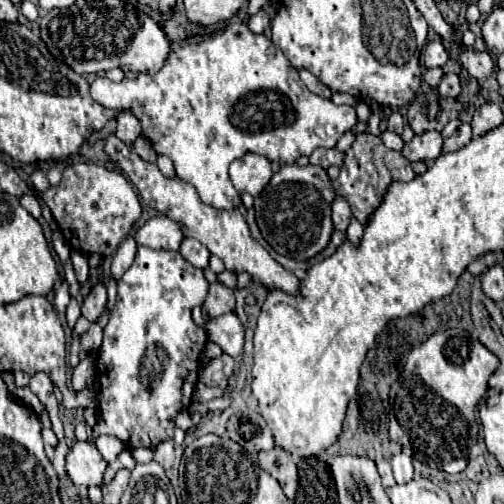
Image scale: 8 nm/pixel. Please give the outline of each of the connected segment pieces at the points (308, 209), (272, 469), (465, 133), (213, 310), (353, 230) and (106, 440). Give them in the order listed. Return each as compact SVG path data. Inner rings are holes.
M282 165L280 171L272 175L266 189L254 199L258 229L278 255L290 257L294 261L308 261L330 243L334 231L330 205L334 197L336 193L332 189L330 177L322 167Z
M274 447L272 451L261 451L258 454L258 463L280 483L284 495L288 499L294 499L298 489L298 469L292 457L284 449Z
M462 123L462 125L458 127L458 131L456 131L452 137L444 139L444 147L442 147L442 153L450 153L450 151L456 151L456 149L464 147L464 145L466 145L470 139L472 139L472 129L470 129L470 125L468 125L468 123Z
M212 283L206 295L206 301L202 305L204 321L210 321L218 315L232 313L232 311L234 311L234 291L230 291L222 283Z
M352 219L350 227L348 227L348 233L346 233L346 239L348 239L354 247L358 247L358 243L360 243L360 239L362 239L362 233L364 233L364 227L362 227L356 219Z
M101 435L96 439L95 444L103 459L109 464L112 463L125 448L122 441L109 435Z

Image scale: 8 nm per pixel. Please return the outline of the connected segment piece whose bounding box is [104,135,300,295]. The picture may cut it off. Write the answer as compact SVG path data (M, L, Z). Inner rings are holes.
M116 135L106 137L106 147L104 151L116 161L118 169L122 169L126 173L126 177L134 183L134 187L138 189L140 197L144 199L146 205L150 205L152 209L160 211L162 215L170 217L172 221L180 223L184 237L194 237L198 239L212 255L218 255L228 271L234 271L236 275L246 271L250 275L250 279L254 283L264 285L266 289L280 289L288 295L298 295L300 293L300 279L286 271L278 261L274 261L270 257L270 253L250 235L250 229L242 217L242 213L238 209L230 209L230 211L222 211L216 207L210 207L206 203L200 201L196 189L174 177L174 179L166 179L156 165L142 161L134 151L132 145L122 143Z

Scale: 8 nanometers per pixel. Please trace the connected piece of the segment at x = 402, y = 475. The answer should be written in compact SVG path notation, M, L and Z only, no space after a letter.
M408 435L404 439L404 443L400 444L402 445L402 452L391 458L391 466L396 483L406 483L406 481L413 479L414 474L412 447L410 447Z

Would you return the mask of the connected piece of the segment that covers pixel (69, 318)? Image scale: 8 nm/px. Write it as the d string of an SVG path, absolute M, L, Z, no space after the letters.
M72 297L66 312L66 321L71 330L73 330L74 325L76 324L76 321L78 320L78 317L81 315L81 306L80 304L76 301L75 298Z

